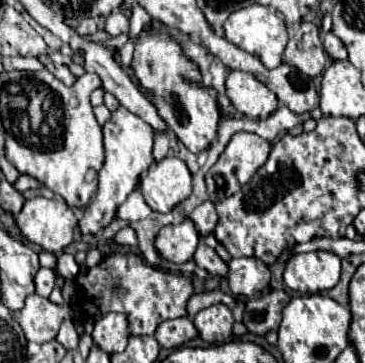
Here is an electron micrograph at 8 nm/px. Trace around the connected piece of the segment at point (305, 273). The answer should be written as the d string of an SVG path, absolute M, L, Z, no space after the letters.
M299 253L285 265L285 285L301 295L329 291L337 285L341 273L341 259L335 253Z

